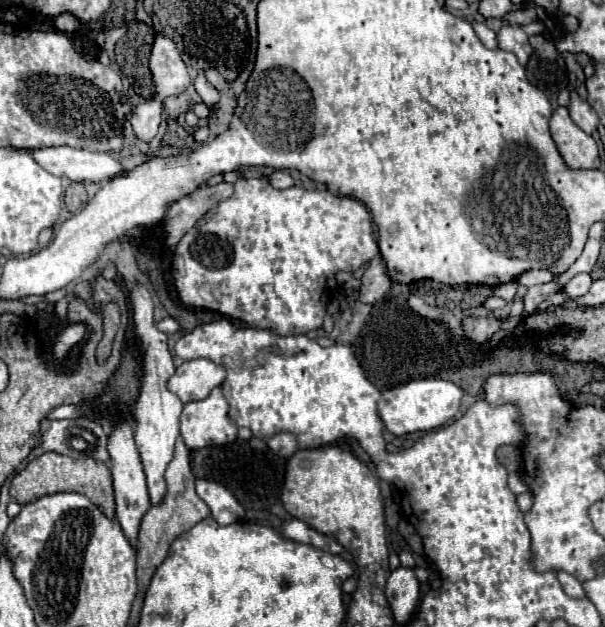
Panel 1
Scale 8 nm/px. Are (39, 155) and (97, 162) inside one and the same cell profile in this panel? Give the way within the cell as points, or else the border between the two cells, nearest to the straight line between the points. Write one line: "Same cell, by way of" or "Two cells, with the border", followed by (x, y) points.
Same cell, by way of (62, 163), (98, 164)

